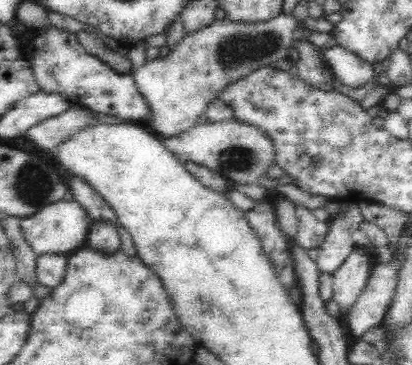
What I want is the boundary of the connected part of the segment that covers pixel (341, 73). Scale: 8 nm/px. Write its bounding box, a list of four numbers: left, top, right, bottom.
[321,46,374,88]

